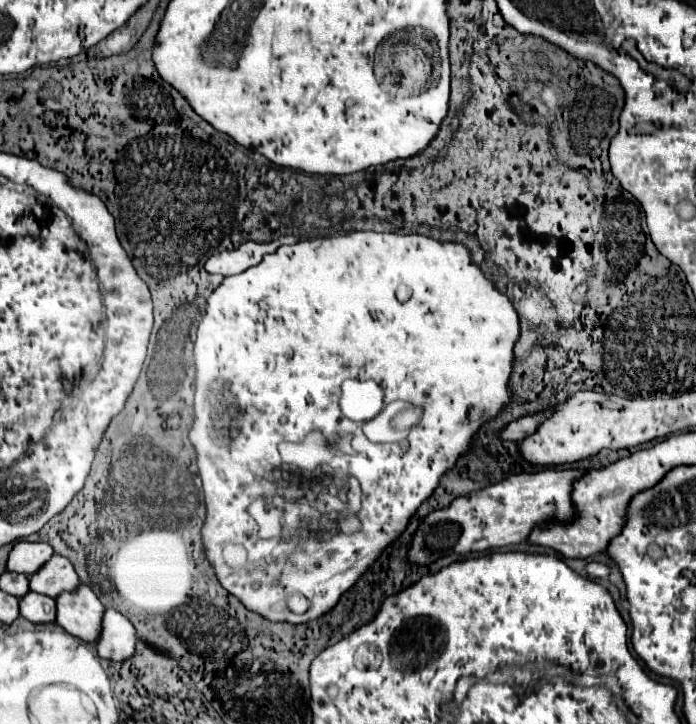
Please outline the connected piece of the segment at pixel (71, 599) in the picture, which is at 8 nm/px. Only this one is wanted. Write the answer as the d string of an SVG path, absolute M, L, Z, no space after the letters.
M79 583L75 591L63 591L55 601L55 623L61 625L67 633L87 643L95 643L95 637L99 637L99 619L105 607L99 597L91 591L91 587Z

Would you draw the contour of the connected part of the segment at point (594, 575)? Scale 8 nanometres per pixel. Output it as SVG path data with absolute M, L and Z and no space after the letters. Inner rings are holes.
M587 563L585 571L587 571L589 579L605 579L609 575L609 567L601 565L601 563Z

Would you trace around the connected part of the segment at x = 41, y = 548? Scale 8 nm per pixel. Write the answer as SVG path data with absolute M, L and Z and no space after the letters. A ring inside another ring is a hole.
M19 541L13 545L9 557L7 557L7 571L31 575L37 571L49 557L53 555L53 547L47 543L31 543L31 541Z

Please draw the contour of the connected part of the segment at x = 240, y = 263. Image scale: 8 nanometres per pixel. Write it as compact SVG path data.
M285 235L285 237L279 237L277 241L271 241L271 243L247 241L235 251L223 251L219 255L209 257L207 263L205 263L205 271L207 273L221 273L221 275L237 275L237 273L257 265L263 259L265 253L273 253L279 245L293 243L293 241L299 241L299 239L311 239L311 237L315 237L315 235L305 235L305 237Z

